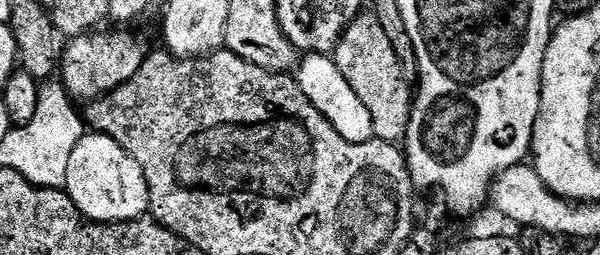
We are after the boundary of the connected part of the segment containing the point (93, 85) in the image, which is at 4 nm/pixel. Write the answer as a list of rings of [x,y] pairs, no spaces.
[[[90,32],[72,39],[64,47],[64,58],[59,69],[59,78],[70,98],[81,104],[96,102],[112,90],[118,90],[144,64],[147,50],[133,34],[101,34]]]

